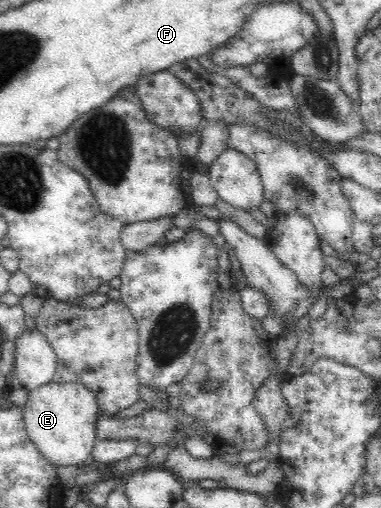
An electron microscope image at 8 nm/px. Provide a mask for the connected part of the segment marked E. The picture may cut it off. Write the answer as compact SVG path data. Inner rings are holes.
M76 382L56 383L39 386L29 391L23 405L23 421L28 437L38 447L38 451L50 463L59 466L77 465L93 454L96 438L96 420L98 420L98 401L96 393L86 385Z

